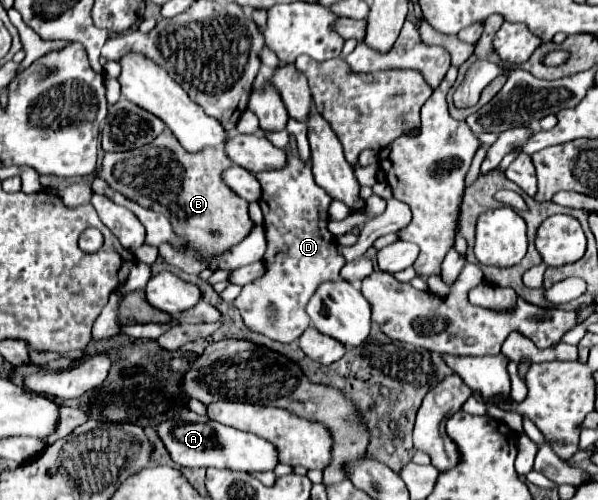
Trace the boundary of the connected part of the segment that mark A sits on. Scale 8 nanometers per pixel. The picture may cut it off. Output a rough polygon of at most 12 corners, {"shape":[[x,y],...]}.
{"shape":[[196,413],[160,423],[182,467],[274,471],[278,451],[254,433]]}

